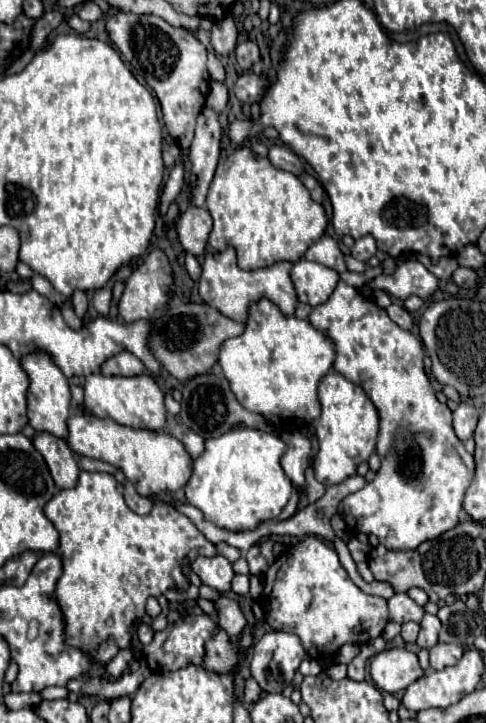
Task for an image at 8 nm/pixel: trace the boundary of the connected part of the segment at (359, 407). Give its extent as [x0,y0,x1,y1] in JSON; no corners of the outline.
[315,371,379,485]

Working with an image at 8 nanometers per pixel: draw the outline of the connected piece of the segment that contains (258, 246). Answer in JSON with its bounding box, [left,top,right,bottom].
[207,147,329,271]

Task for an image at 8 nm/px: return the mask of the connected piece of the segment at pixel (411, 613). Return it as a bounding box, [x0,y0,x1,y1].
[387,593,425,623]

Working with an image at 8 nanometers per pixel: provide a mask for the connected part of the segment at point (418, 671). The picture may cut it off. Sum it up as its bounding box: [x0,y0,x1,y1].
[369,649,425,693]

